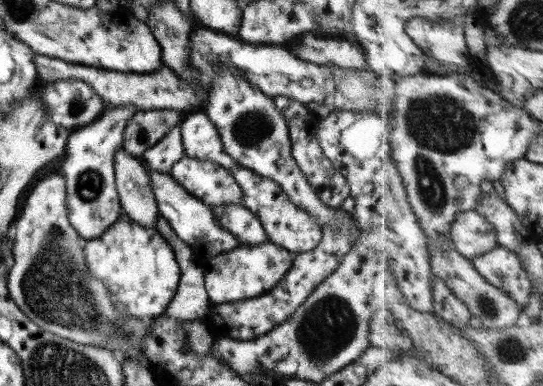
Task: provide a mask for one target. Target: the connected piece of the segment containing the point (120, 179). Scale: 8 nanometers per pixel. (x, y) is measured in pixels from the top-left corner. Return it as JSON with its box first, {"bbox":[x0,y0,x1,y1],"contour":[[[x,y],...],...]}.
{"bbox":[114,149,159,229],"contour":[[[120,149],[114,154],[114,168],[122,212],[126,212],[135,224],[156,229],[159,210],[144,161]]]}

